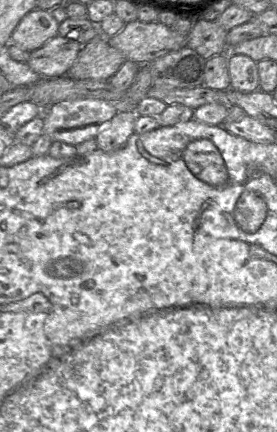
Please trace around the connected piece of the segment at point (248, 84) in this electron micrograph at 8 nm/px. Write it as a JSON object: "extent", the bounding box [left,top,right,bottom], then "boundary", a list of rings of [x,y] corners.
{"extent":[227,49,259,93],"boundary":[[[227,49],[230,89],[250,93],[259,89],[257,62],[246,55],[231,54]]]}

